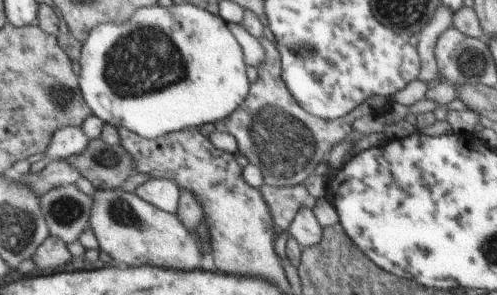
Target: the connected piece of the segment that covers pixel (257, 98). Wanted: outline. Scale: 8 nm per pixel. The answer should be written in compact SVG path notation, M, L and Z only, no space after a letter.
M263 36L259 39L265 61L257 67L259 78L250 85L246 101L226 119L215 122L216 131L229 133L236 137L239 152L247 158L249 164L261 167L263 182L271 187L290 187L304 184L305 179L313 174L320 162L329 157L333 145L344 140L345 135L351 133L353 121L377 113L379 109L385 113L387 99L372 96L338 119L321 119L307 113L303 107L291 96L287 85L283 82L281 55L276 47Z

